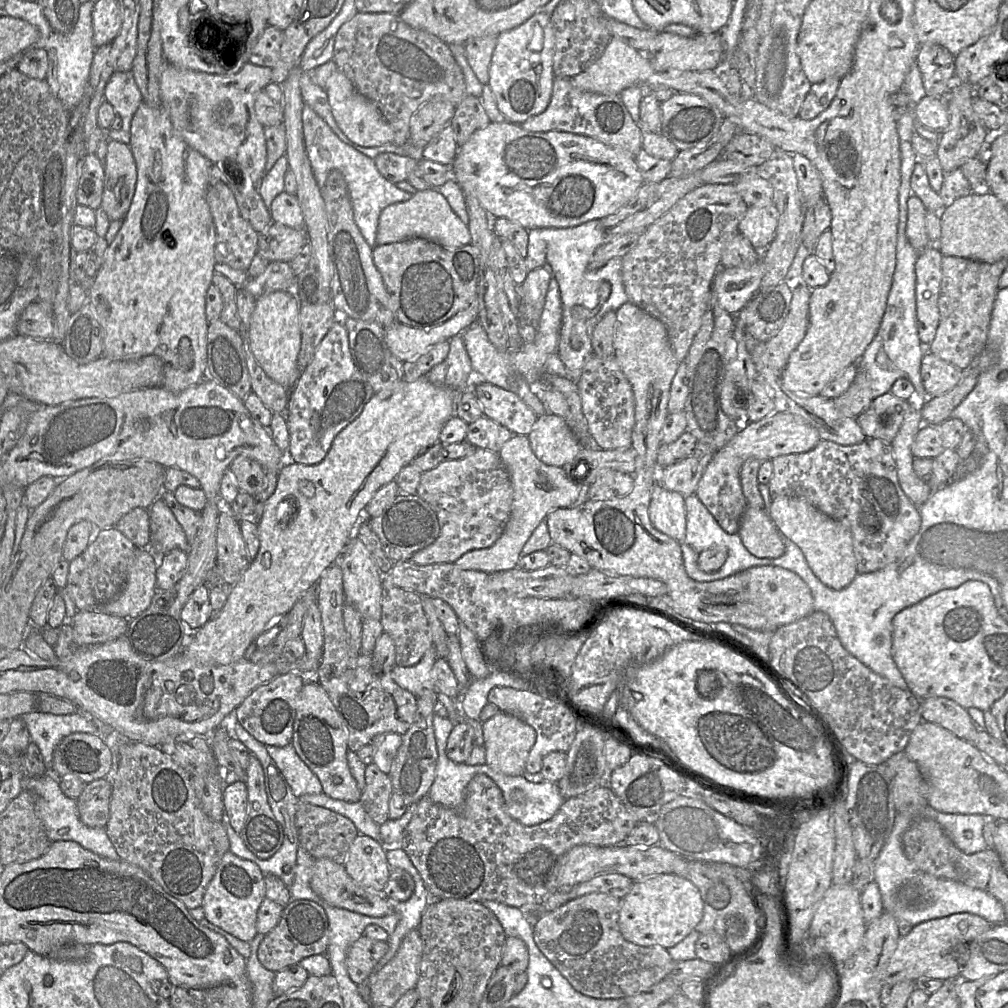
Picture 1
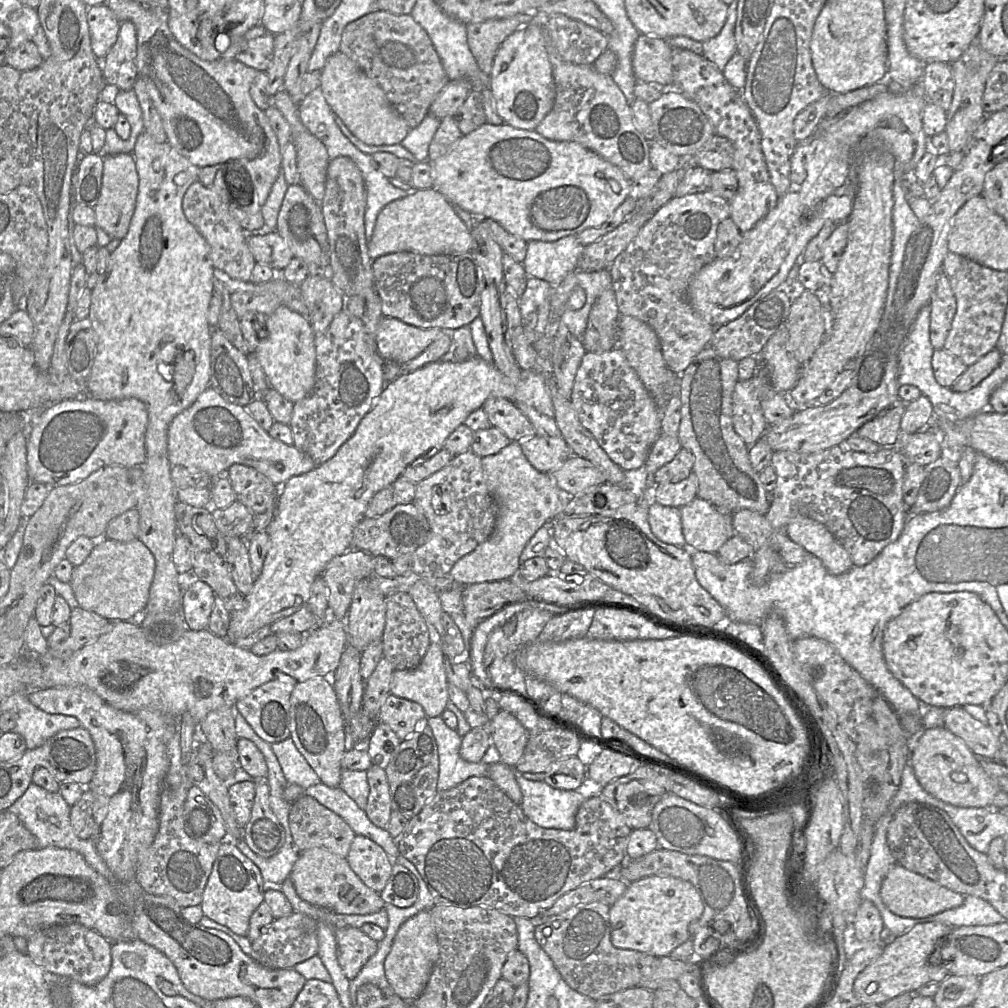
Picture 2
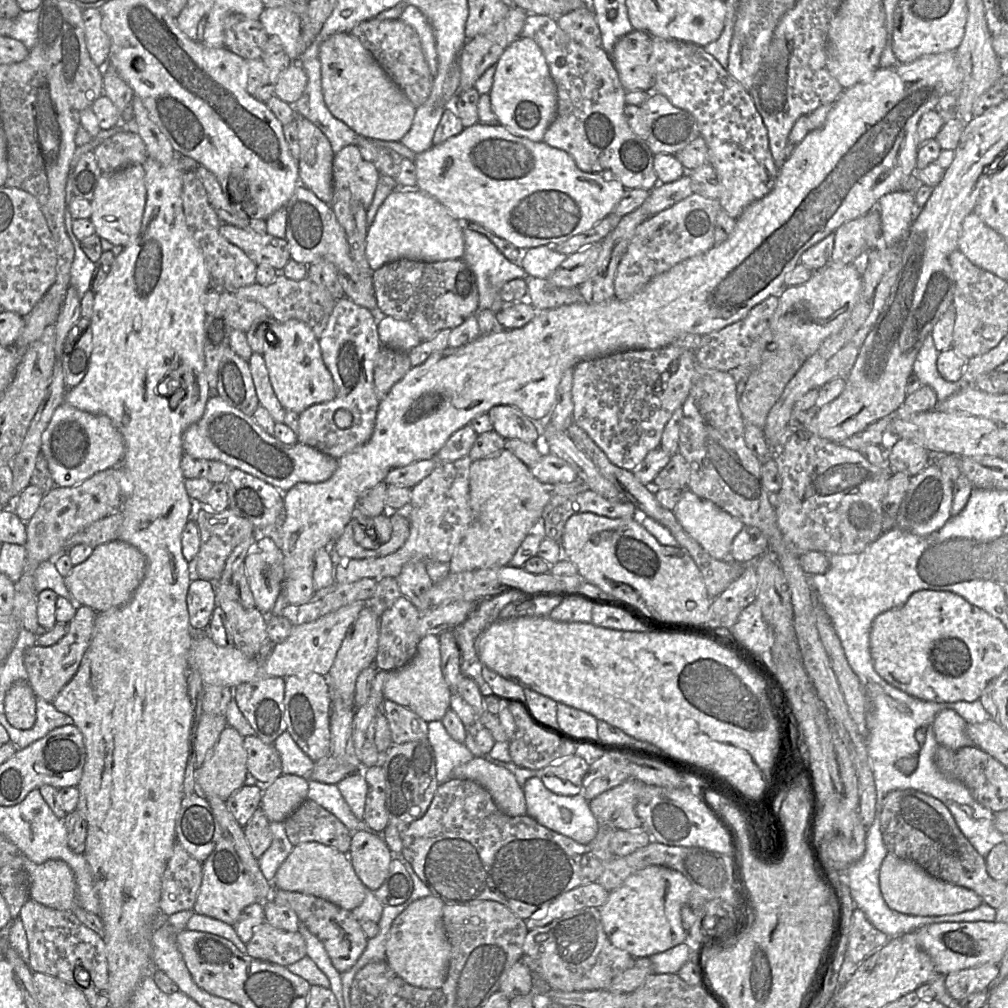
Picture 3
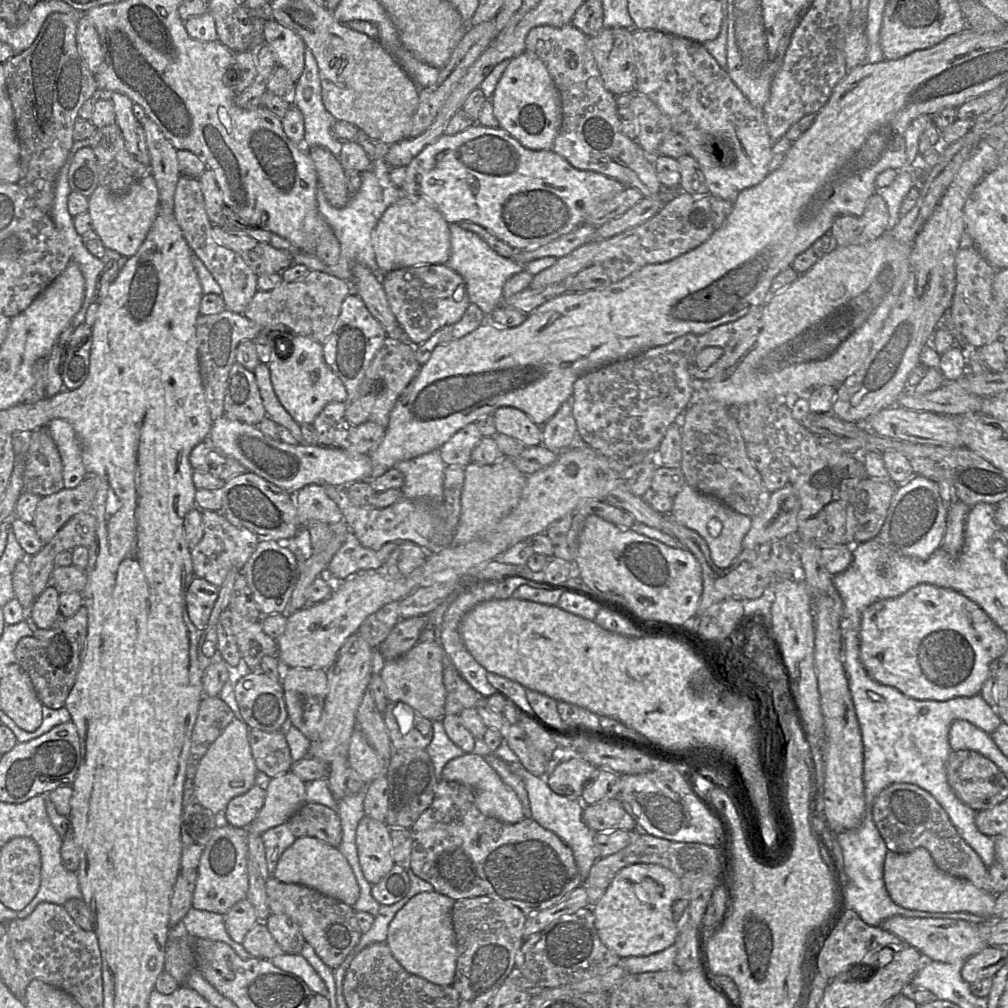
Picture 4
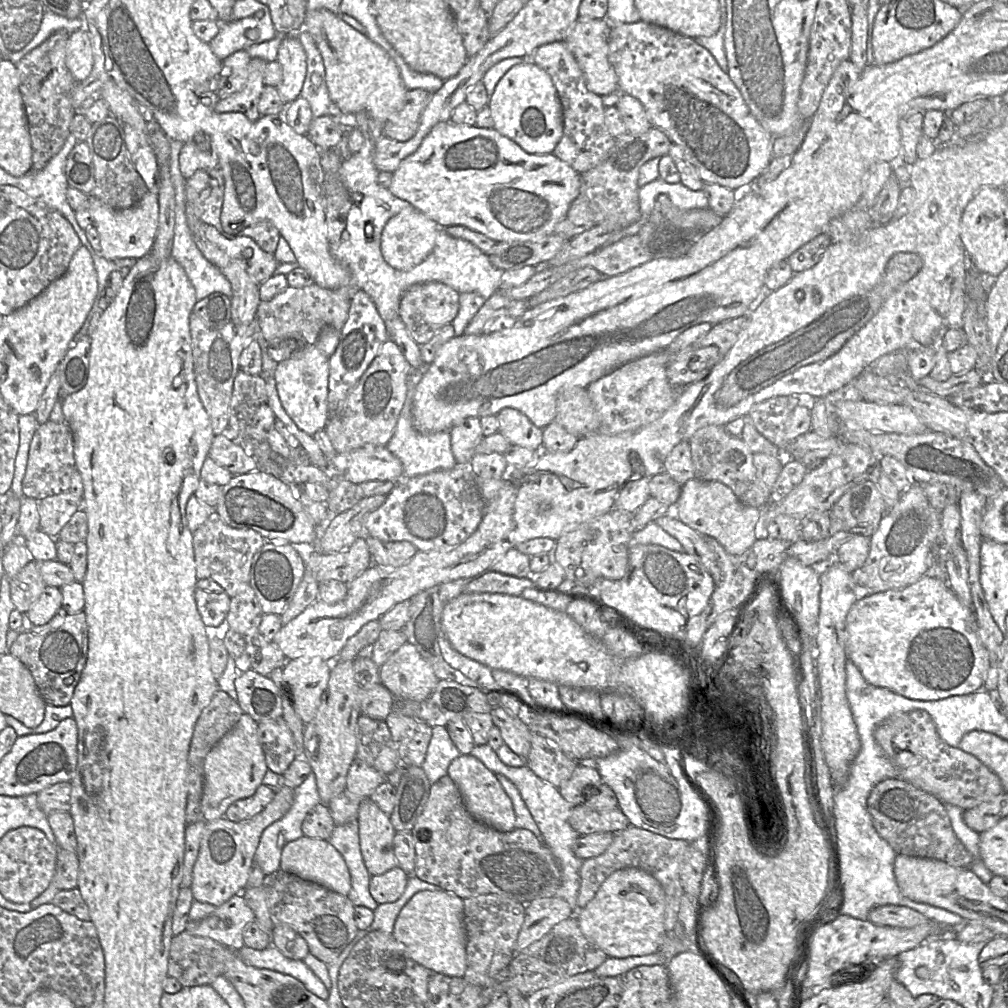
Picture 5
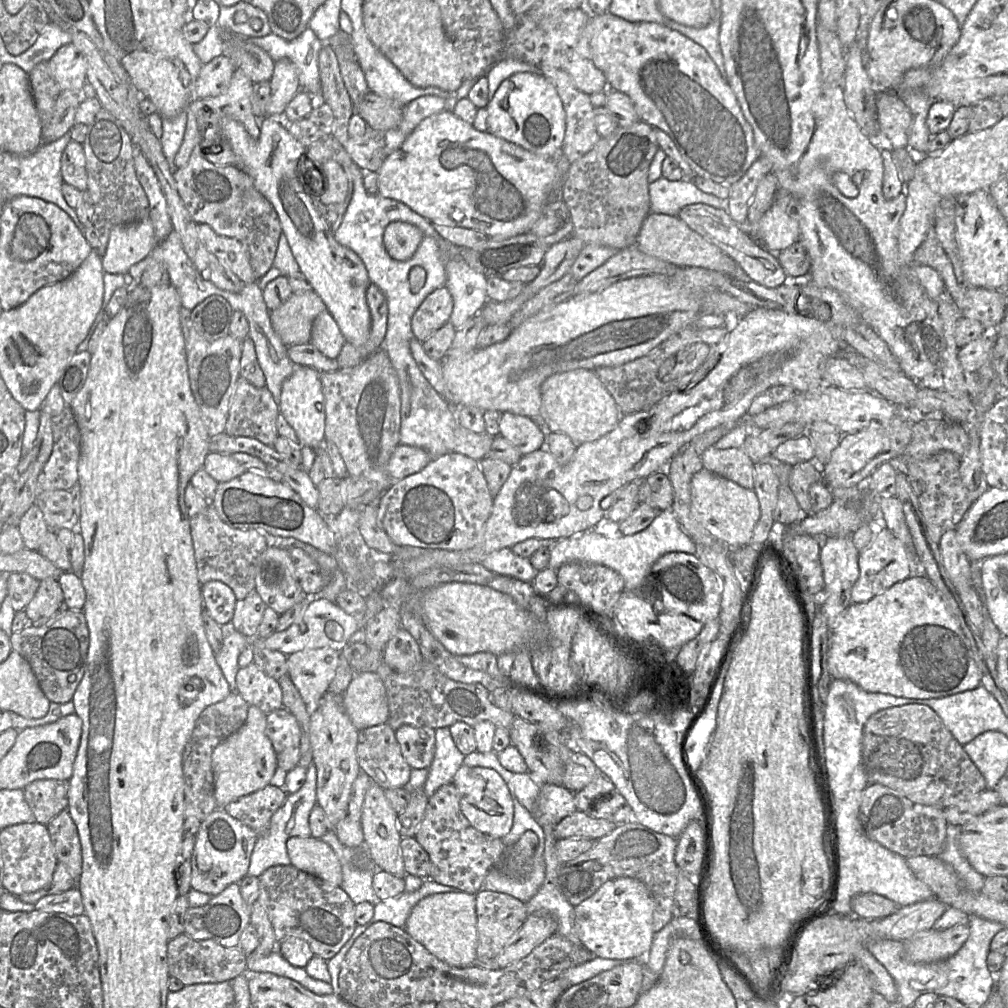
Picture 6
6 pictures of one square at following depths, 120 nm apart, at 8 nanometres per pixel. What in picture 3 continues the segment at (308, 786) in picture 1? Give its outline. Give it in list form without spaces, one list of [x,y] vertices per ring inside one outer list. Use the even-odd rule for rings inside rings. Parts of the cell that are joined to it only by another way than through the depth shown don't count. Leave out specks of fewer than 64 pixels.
[[[285,731],[272,745],[277,750],[282,767],[282,774],[296,775],[311,780],[314,763],[295,743],[291,735]]]

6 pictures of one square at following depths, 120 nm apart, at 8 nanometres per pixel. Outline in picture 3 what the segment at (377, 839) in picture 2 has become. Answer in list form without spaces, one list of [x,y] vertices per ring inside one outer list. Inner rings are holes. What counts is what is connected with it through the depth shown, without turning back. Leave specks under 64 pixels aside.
[[[308,780],[307,797],[335,815],[351,833],[358,831],[372,832],[364,820],[357,819],[352,813],[337,784]]]

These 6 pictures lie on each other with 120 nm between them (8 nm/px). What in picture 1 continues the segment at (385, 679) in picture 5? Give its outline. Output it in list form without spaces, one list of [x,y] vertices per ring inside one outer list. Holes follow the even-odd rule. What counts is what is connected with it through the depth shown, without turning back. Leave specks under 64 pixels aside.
[[[432,646],[416,665],[410,667],[395,665],[390,672],[392,679],[398,686],[415,696],[424,694],[424,691],[435,690],[431,671],[438,657],[438,652]]]

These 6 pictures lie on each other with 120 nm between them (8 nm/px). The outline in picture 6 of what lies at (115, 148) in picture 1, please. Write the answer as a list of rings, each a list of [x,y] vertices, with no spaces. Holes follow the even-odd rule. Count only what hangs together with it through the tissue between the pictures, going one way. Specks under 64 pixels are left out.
[[[149,217],[114,227],[102,257],[104,272],[122,275],[129,273],[133,265],[151,254],[155,245],[154,227]]]

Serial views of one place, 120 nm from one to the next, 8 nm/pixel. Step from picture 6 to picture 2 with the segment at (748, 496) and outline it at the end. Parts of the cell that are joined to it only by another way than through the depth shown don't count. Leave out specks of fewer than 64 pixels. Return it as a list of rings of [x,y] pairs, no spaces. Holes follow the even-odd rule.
[[[699,497],[680,508],[680,512],[685,542],[697,551],[717,553],[735,534],[733,515],[720,513]]]

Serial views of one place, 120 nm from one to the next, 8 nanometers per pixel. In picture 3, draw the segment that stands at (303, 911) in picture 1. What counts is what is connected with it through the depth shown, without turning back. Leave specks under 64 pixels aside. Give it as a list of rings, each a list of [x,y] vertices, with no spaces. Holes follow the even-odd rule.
[[[266,921],[255,928],[246,950],[255,959],[285,967],[306,956],[306,944],[299,931],[284,931]]]

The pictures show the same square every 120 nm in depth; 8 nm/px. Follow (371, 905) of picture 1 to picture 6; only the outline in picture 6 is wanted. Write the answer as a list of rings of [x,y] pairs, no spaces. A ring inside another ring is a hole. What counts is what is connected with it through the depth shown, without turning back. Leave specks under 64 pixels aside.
[[[292,837],[288,839],[286,849],[292,866],[341,887],[342,868],[329,845],[313,837]]]

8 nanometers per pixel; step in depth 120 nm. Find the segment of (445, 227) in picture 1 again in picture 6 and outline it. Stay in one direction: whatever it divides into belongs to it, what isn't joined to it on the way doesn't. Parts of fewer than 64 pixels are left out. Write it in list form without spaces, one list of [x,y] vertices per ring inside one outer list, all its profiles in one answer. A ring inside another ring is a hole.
[[[394,221],[385,228],[383,243],[392,259],[406,261],[414,255],[423,238],[424,234],[418,227]]]

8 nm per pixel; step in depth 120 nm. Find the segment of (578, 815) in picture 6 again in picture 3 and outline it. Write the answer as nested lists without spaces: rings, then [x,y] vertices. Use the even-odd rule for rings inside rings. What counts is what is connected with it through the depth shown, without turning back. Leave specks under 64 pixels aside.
[[[627,779],[589,801],[590,810],[601,826],[618,830],[639,830],[643,828],[642,821],[635,812],[642,782]]]

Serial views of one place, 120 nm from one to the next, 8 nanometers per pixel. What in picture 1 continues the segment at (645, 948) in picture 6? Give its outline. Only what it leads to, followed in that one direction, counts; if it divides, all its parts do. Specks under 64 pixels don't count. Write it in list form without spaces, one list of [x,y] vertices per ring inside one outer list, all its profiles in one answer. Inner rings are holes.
[[[660,874],[635,881],[630,892],[621,900],[618,924],[624,939],[633,944],[643,947],[661,946],[669,949],[688,936],[702,917],[703,900],[698,888],[678,875]]]

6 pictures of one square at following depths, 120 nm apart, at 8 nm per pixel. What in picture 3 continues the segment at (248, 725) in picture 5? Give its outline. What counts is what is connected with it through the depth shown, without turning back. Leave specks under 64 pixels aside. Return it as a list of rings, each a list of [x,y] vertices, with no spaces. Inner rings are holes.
[[[226,726],[218,741],[208,754],[203,765],[195,772],[195,781],[204,797],[218,797],[225,801],[242,786],[247,774],[247,753],[243,746],[244,737],[236,729]]]

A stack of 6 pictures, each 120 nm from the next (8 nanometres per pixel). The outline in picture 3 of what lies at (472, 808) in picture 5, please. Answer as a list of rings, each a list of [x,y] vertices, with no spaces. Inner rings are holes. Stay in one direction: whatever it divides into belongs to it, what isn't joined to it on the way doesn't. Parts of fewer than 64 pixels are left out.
[[[474,757],[454,768],[451,779],[468,779],[479,783],[489,792],[498,809],[507,816],[526,815],[524,792],[515,776],[484,757]]]

